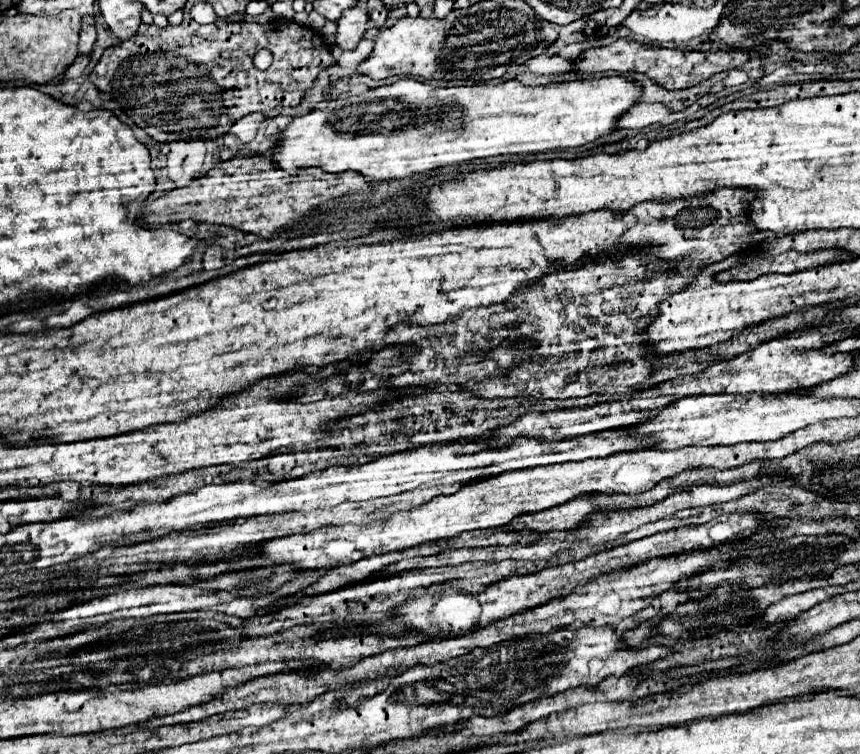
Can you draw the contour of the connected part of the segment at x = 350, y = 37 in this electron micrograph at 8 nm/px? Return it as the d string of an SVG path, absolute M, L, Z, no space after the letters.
M353 7L345 9L341 13L341 19L337 21L337 35L335 41L341 49L355 49L355 45L361 41L363 33L369 29L367 25L367 9L365 7Z

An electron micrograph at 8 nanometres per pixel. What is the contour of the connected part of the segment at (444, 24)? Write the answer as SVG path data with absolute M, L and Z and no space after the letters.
M457 9L445 17L401 17L393 27L379 29L375 37L375 49L367 61L359 65L359 73L369 75L371 79L385 77L409 77L419 75L425 79L457 79L457 63L465 63L465 57L457 53L457 45L453 45L453 21L457 21Z

